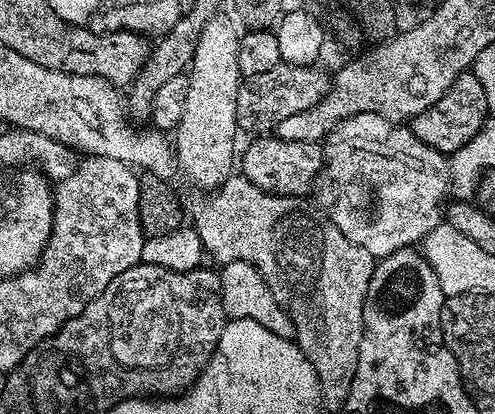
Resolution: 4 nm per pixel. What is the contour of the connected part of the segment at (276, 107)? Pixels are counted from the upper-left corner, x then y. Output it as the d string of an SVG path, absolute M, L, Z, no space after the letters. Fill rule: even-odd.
M319 64L285 65L270 67L270 71L262 75L247 78L246 87L241 88L236 104L236 124L248 135L264 135L275 130L282 119L290 119L290 115L298 115L298 111L310 111L314 103L321 101L328 93L329 74L320 70Z

